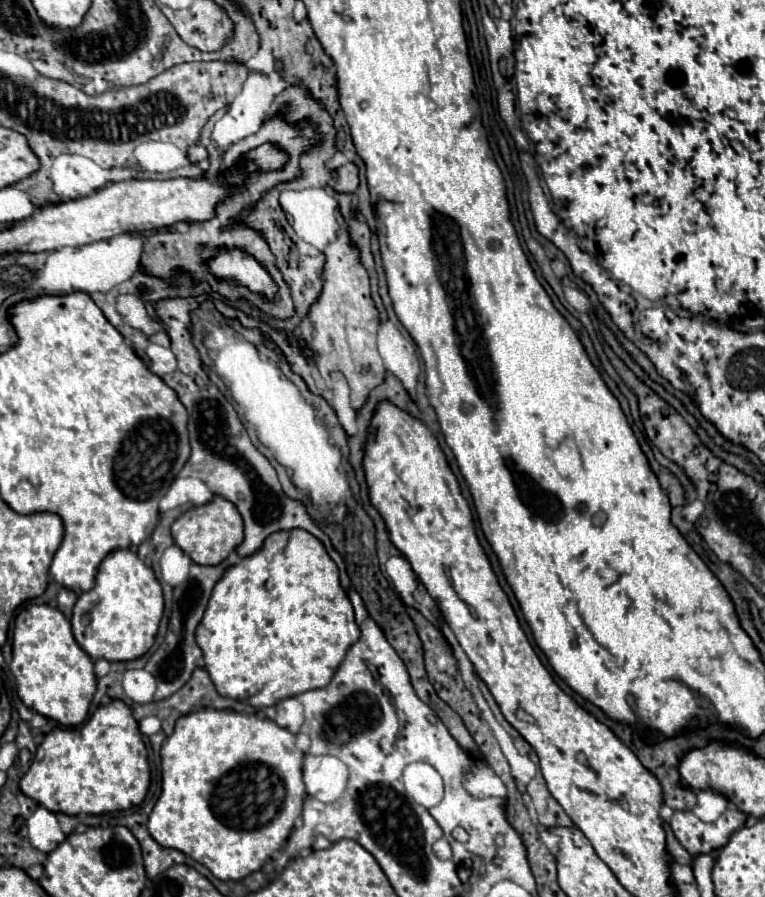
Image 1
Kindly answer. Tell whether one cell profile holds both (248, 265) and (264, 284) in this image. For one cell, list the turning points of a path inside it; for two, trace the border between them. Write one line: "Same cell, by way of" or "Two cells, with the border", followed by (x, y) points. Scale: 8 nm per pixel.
Same cell, by way of (259, 274)

